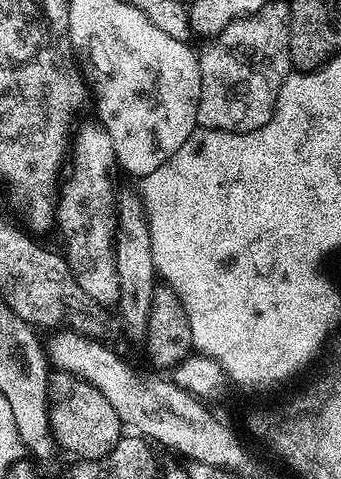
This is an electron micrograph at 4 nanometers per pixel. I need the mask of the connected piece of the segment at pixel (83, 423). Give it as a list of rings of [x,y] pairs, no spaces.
[[[70,372],[49,373],[49,417],[54,439],[62,449],[74,452],[81,460],[101,460],[122,438],[123,425],[115,406],[99,390]]]

